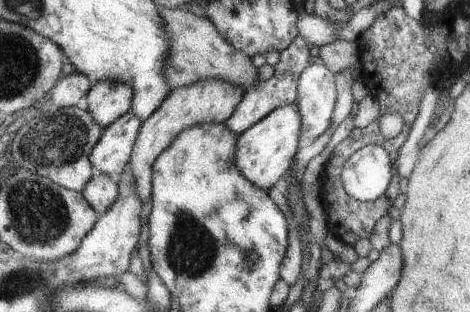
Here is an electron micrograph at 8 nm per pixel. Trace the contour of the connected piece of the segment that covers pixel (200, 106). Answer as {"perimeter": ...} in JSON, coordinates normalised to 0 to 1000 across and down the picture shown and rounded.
{"perimeter":[[[434,256],[434,263],[417,263],[413,276],[370,285],[362,314],[353,314],[353,327],[345,333],[345,346],[323,378],[309,385],[285,474],[283,506],[274,522],[277,551],[285,558],[289,615],[302,654],[315,638],[326,638],[326,535],[349,481],[360,474],[387,423],[409,404],[481,394],[519,317],[519,282],[472,256]]]}

